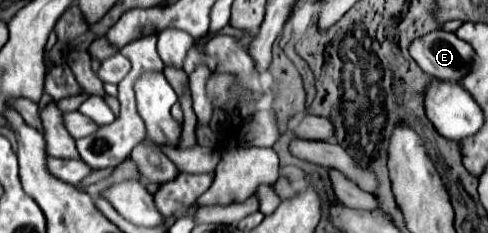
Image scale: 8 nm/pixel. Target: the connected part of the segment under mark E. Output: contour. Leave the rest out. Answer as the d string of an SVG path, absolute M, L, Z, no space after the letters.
M434 31L410 43L410 57L434 79L460 83L472 63L472 47L458 39L456 33Z

